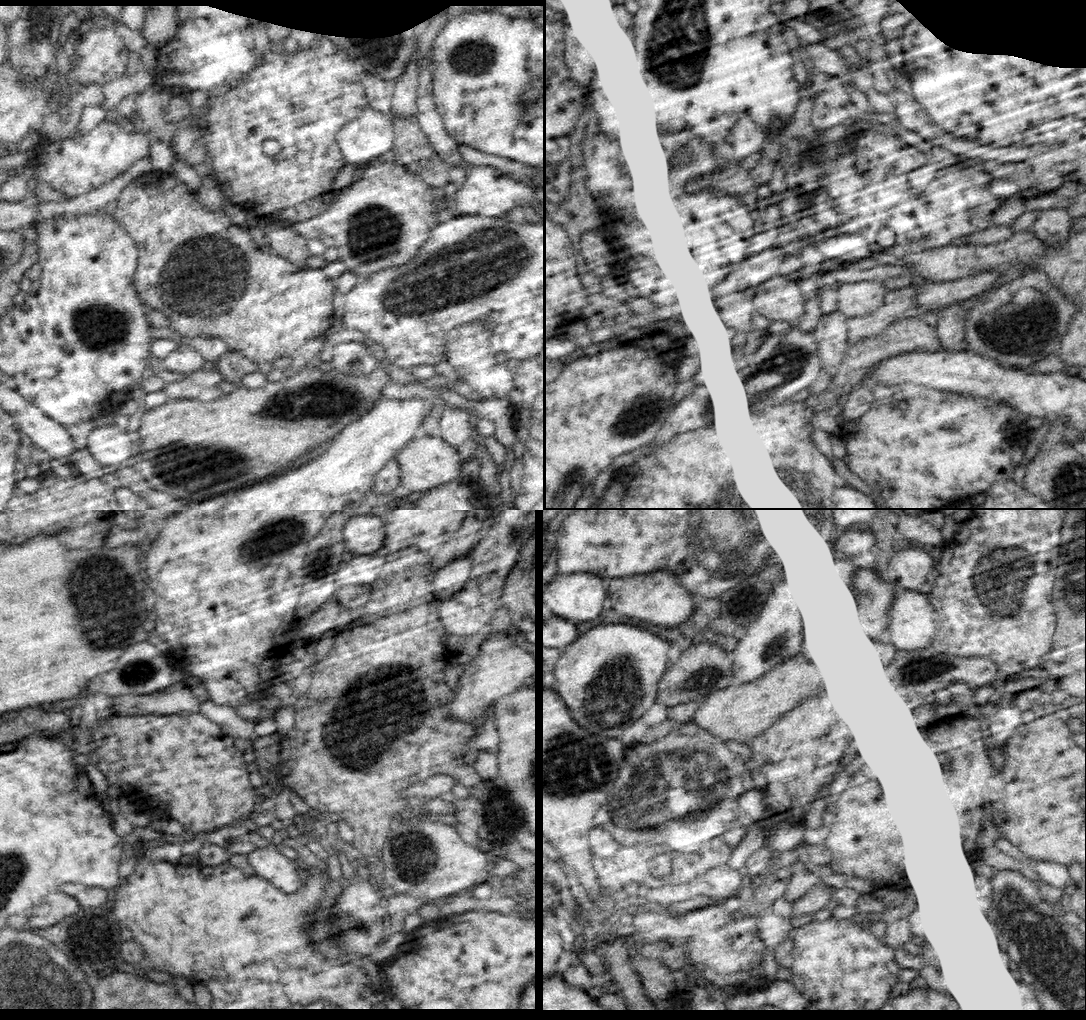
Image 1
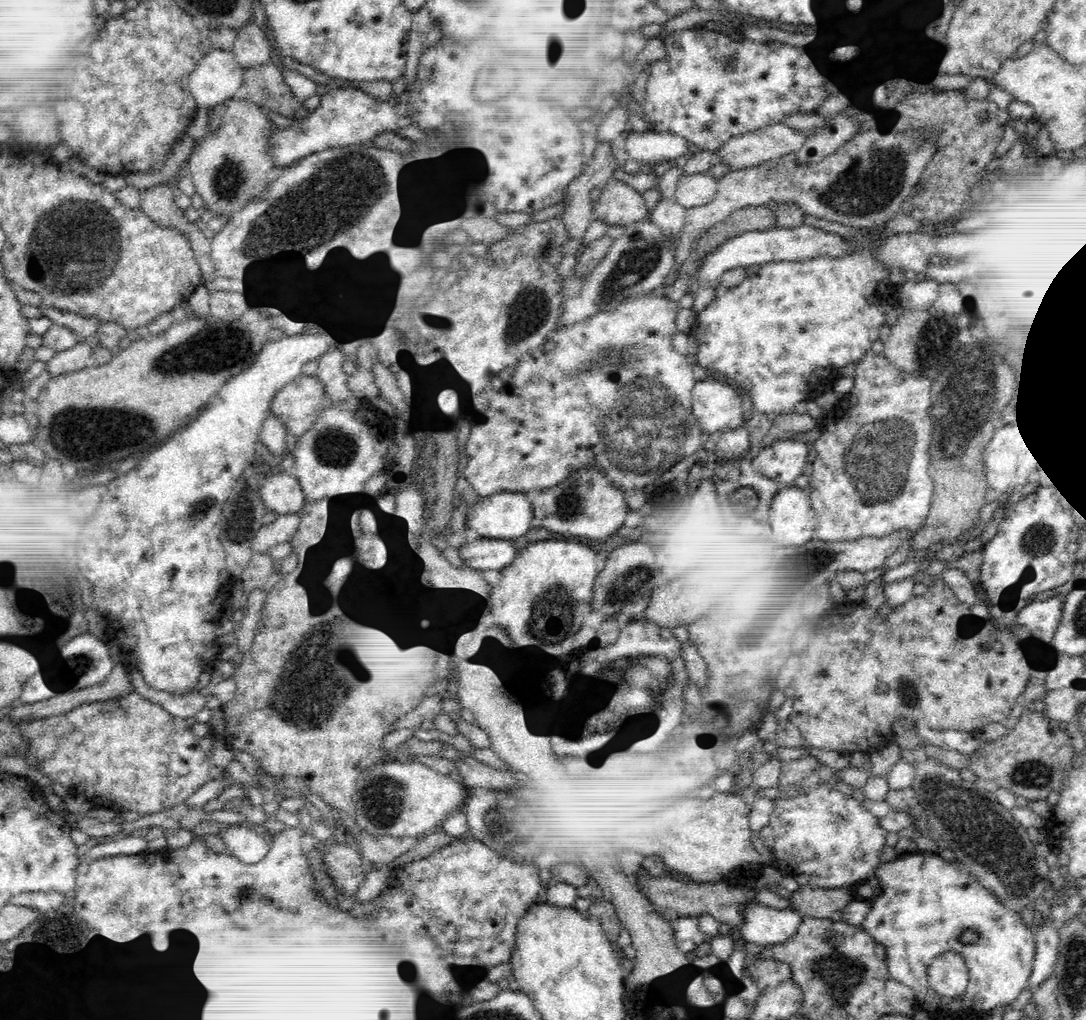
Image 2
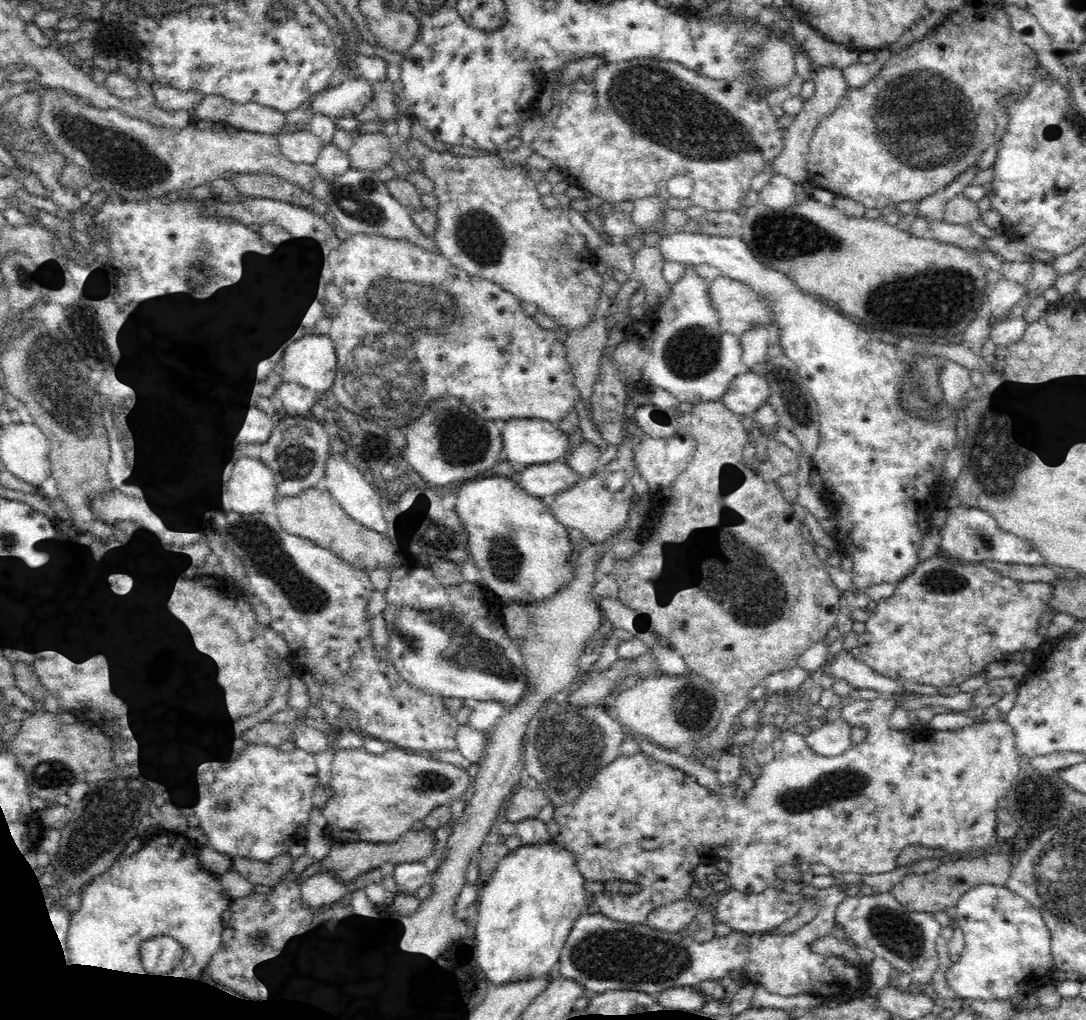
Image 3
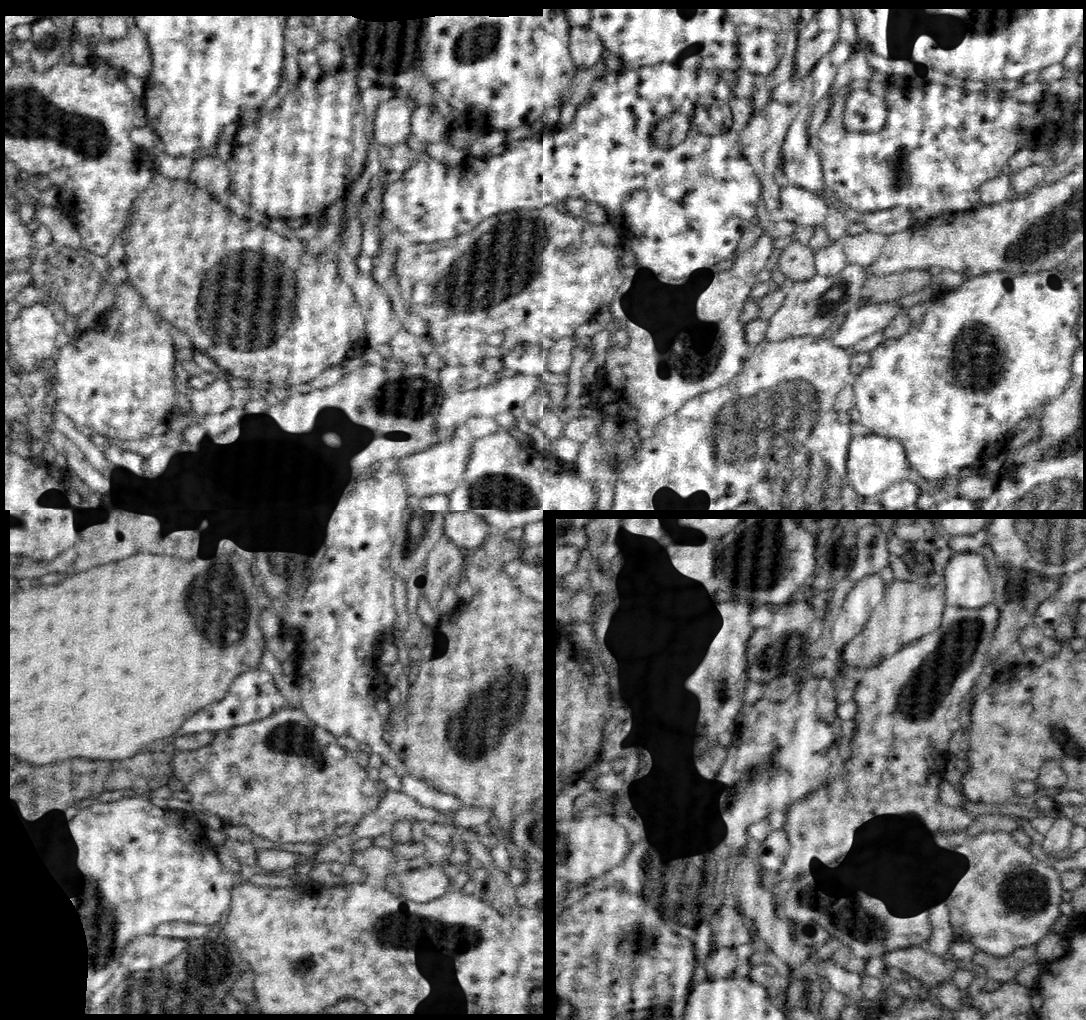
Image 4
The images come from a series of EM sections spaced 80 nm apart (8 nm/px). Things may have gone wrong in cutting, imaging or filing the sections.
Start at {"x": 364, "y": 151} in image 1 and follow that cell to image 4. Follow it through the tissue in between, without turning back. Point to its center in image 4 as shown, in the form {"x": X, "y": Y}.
{"x": 392, "y": 125}

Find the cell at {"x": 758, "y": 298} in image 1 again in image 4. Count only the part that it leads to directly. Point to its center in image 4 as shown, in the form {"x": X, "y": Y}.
{"x": 797, "y": 264}

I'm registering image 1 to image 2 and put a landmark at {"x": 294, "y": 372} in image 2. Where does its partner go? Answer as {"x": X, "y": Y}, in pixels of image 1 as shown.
{"x": 412, "y": 430}

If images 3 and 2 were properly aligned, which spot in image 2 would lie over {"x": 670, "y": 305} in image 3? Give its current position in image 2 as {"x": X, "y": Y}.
{"x": 351, "y": 396}

